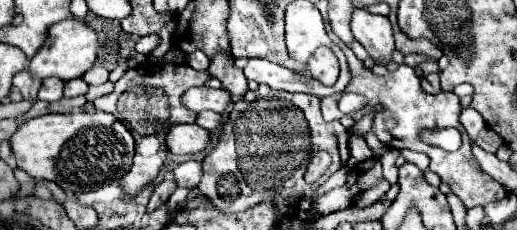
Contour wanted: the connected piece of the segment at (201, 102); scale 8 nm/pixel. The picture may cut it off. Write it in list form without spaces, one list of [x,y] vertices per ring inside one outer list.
[[[200,86],[200,88],[188,88],[186,94],[182,96],[182,104],[200,114],[200,112],[206,112],[206,110],[212,110],[212,112],[218,112],[222,114],[226,110],[226,106],[230,104],[230,94],[226,90],[214,90],[214,88],[206,88],[206,86]]]

